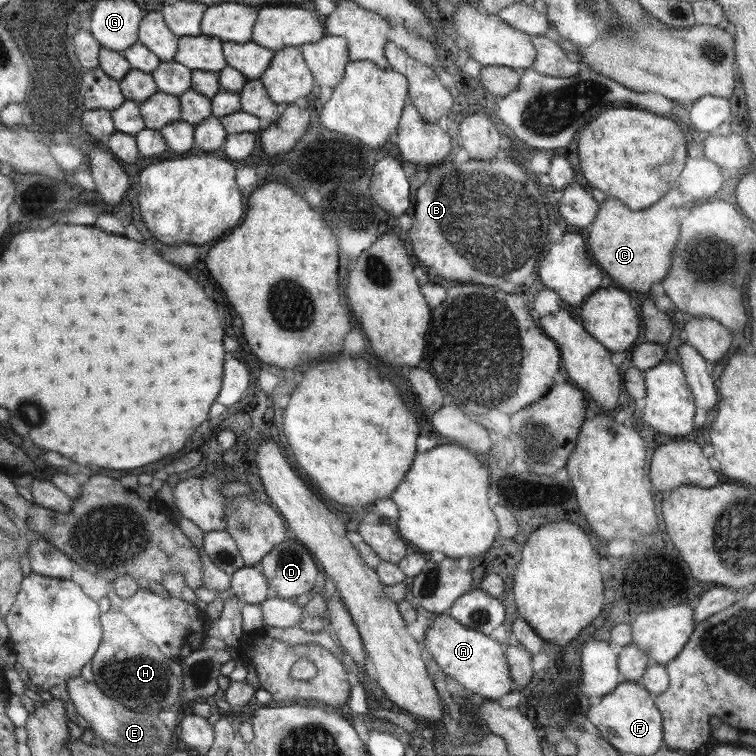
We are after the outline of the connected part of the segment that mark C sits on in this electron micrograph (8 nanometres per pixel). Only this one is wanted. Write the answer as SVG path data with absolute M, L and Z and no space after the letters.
M674 188L654 208L642 212L632 212L621 200L608 198L600 203L596 220L592 222L590 232L590 252L610 276L620 282L624 288L648 292L652 284L662 282L670 268L670 252L680 236L680 218L678 206L682 204L682 194Z

